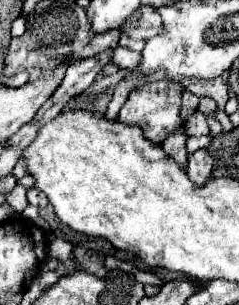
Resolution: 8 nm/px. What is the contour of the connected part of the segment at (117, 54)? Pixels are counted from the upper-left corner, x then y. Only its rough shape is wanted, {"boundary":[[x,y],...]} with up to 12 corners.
{"boundary":[[126,47],[114,51],[112,63],[122,69],[134,69],[140,53]]}

